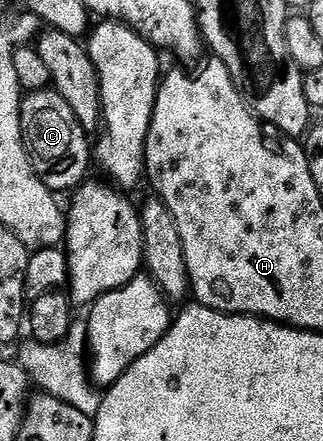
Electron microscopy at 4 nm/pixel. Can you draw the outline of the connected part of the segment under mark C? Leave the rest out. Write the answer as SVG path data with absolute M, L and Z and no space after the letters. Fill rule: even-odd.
M55 89L44 91L31 91L21 101L21 132L23 133L23 145L29 154L29 160L34 173L47 185L47 189L54 193L69 191L73 193L86 182L89 171L89 159L91 163L91 139L85 127L77 120L71 105Z

